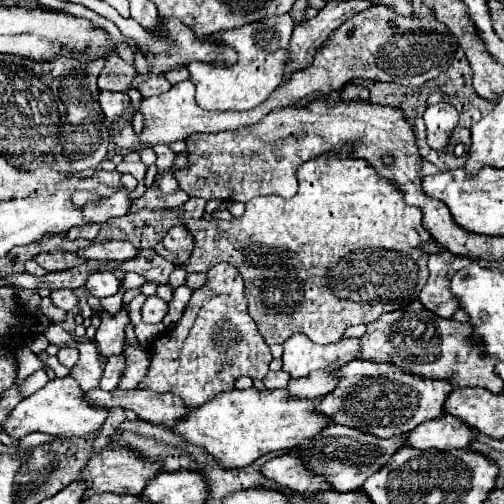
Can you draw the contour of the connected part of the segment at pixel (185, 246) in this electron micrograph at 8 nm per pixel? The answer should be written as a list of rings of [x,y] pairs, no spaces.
[[[172,227],[166,237],[154,247],[154,251],[174,265],[184,265],[194,251],[194,237],[186,227]]]

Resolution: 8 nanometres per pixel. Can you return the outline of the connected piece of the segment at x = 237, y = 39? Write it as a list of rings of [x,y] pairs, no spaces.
[[[290,15],[270,17],[266,21],[242,25],[238,29],[230,29],[218,33],[216,39],[222,39],[224,45],[236,49],[238,63],[236,65],[214,65],[214,63],[190,63],[190,81],[196,85],[196,101],[202,109],[210,111],[246,111],[260,105],[282,81],[284,77],[284,61],[288,59],[288,43],[292,37],[294,21]]]

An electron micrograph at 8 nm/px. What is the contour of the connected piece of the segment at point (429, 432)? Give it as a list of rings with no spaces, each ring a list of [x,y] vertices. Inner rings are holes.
[[[444,415],[434,421],[424,421],[414,431],[406,435],[406,445],[416,449],[466,449],[476,439],[476,433],[466,427],[466,423],[458,423],[458,419],[450,419]]]

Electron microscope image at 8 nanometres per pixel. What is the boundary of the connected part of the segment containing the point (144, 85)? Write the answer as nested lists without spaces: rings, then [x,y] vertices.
[[[146,75],[138,85],[138,91],[142,97],[152,97],[152,95],[162,95],[170,91],[170,87],[172,85],[162,75]]]

